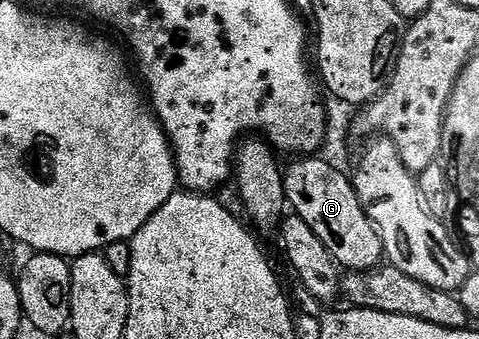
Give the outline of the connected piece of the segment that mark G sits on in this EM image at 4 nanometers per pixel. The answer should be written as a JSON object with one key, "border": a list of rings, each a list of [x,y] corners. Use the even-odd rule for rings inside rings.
{"border":[[[297,157],[292,160],[290,167],[284,168],[285,198],[292,214],[298,215],[311,229],[315,229],[315,237],[327,245],[331,257],[345,271],[367,271],[382,262],[385,250],[381,244],[379,233],[375,225],[367,217],[363,205],[359,201],[356,189],[353,188],[352,178],[348,174],[334,170],[333,166],[327,165],[320,157]]]}

